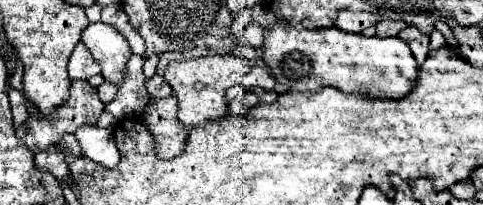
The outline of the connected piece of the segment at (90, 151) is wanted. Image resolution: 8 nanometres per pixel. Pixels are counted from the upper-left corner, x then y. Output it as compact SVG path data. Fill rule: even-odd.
M97 126L79 127L74 133L77 138L82 154L107 168L115 168L119 163L119 151L117 149L114 133L109 129Z

